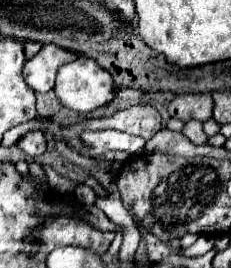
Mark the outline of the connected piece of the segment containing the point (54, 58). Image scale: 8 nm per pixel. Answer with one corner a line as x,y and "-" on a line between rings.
44,45
30,61
24,63
24,79
34,91
48,93
54,87
56,71
72,59
78,59
78,53
56,45

